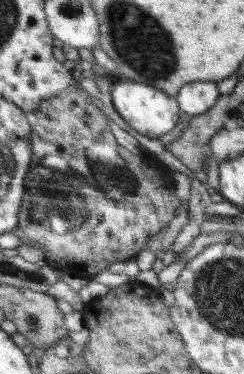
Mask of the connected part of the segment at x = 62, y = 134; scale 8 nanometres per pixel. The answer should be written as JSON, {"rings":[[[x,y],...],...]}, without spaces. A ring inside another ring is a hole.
{"rings":[[[78,85],[69,90],[62,90],[59,95],[42,101],[30,119],[32,159],[24,178],[24,195],[18,213],[18,227],[24,230],[30,241],[33,241],[32,245],[40,247],[46,260],[63,261],[73,273],[79,273],[78,277],[92,279],[98,273],[108,270],[111,263],[134,259],[144,250],[146,241],[150,241],[160,230],[166,228],[175,217],[179,200],[175,192],[168,190],[168,175],[162,173],[160,177],[160,170],[146,165],[142,154],[130,153],[115,141],[105,114],[95,107],[91,97],[82,87]],[[84,139],[96,139],[98,145],[112,143],[112,151],[120,151],[118,157],[124,162],[126,171],[118,173],[114,171],[114,167],[106,167],[106,164],[91,164],[84,149]],[[106,175],[110,175],[108,183],[116,179],[118,187],[108,185]]]}

